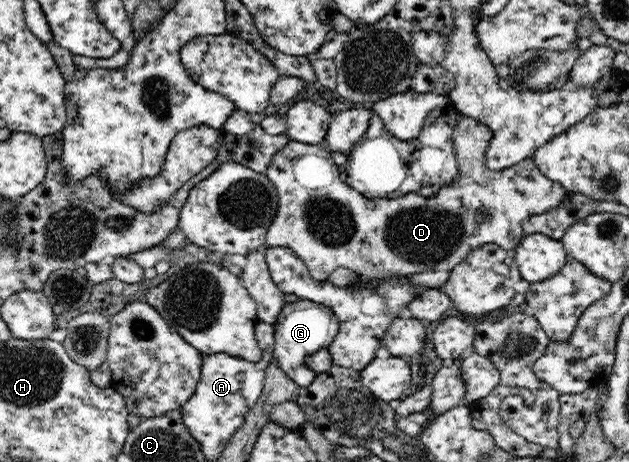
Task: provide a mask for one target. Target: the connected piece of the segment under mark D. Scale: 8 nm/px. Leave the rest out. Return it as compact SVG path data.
M459 114L456 118L456 123L454 126L454 134L452 134L452 143L454 143L454 154L456 155L456 160L458 161L458 174L452 182L447 183L446 186L439 188L438 192L433 194L430 198L422 197L417 193L408 193L401 197L396 197L393 199L385 198L371 198L367 199L363 194L360 194L357 190L348 186L346 181L342 180L338 171L337 166L333 163L333 158L330 151L325 150L320 145L315 144L304 144L303 142L298 142L290 139L288 144L276 154L273 154L273 159L270 161L269 167L266 167L265 175L272 181L272 184L276 187L279 196L279 207L268 227L265 243L256 251L256 253L250 253L247 256L247 263L245 268L243 268L242 274L240 276L241 282L245 287L245 290L250 294L250 297L255 301L257 306L257 316L259 321L269 324L274 324L278 316L283 310L285 303L285 294L282 293L270 275L269 266L267 265L266 259L263 257L266 249L272 249L274 247L284 247L293 250L294 254L297 254L309 270L309 275L318 280L319 282L327 281L328 276L331 272L334 272L336 268L344 266L344 268L349 268L362 276L362 278L380 280L380 281L393 281L394 277L398 277L399 282L406 282L408 279L412 286L417 286L418 288L440 288L440 286L445 285L446 280L450 276L451 270L459 265L460 262L465 261L466 257L473 252L477 246L494 243L500 248L507 251L514 251L518 246L518 243L525 237L522 221L525 218L534 216L534 214L544 214L548 210L559 206L559 204L564 200L567 195L567 190L559 183L546 178L539 168L535 165L533 158L524 158L522 162L515 163L514 166L506 168L504 170L490 170L485 163L485 152L491 138L493 137L493 132L485 125L485 123L477 122L476 118L470 118L464 114Z

